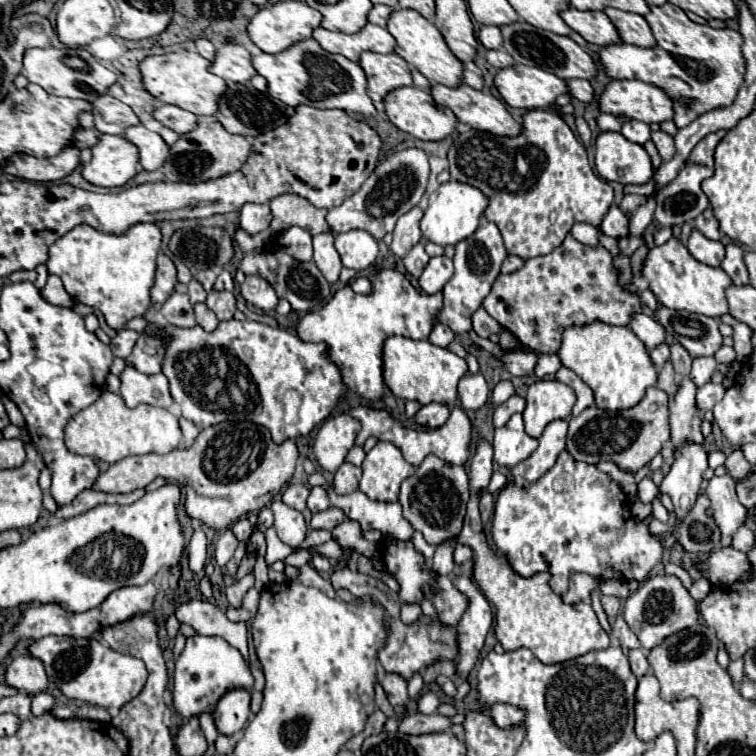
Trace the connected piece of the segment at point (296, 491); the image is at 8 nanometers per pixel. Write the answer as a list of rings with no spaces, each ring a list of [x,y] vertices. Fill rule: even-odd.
[[[291,483],[281,493],[281,501],[297,511],[303,511],[307,507],[307,497],[309,497],[309,489],[303,483]]]

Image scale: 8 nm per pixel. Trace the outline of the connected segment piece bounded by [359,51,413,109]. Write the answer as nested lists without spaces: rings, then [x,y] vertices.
[[[365,51],[361,55],[359,65],[367,75],[367,85],[369,85],[367,91],[377,109],[381,109],[383,97],[389,91],[403,87],[403,85],[413,85],[409,65],[395,53],[379,55],[379,53]]]

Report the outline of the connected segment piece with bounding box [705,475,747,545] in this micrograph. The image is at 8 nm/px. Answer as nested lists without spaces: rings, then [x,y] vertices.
[[[731,475],[713,477],[707,485],[707,497],[715,511],[713,519],[721,531],[721,545],[731,545],[735,531],[745,523],[747,509],[739,503],[735,495],[735,481]]]

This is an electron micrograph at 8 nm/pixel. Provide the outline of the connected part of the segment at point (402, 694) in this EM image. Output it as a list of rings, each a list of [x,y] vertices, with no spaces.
[[[387,673],[385,679],[381,681],[385,693],[387,693],[387,699],[393,707],[399,707],[399,705],[405,705],[409,701],[409,695],[407,695],[407,681],[403,677],[399,677],[397,673]]]

